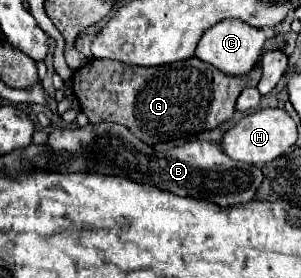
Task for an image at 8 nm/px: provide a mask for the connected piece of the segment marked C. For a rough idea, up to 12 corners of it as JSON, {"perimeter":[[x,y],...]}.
{"perimeter":[[221,20],[195,56],[227,76],[247,76],[267,34]]}

